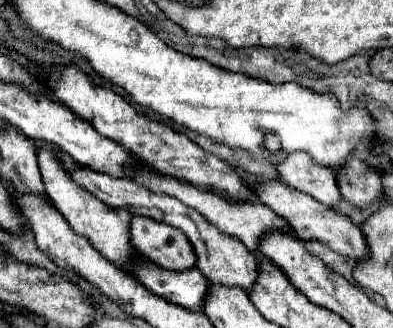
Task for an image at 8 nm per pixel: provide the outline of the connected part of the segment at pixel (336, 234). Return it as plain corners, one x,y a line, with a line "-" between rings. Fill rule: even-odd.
263,181
261,185
253,187
257,199
261,199
261,203
265,203
267,207
271,207
277,215
281,215
291,229
297,233
297,237
301,241
319,241
327,247
331,247
333,251
337,251
339,255
351,257
355,261
365,261
369,259
369,247
365,243
365,235
361,233
359,225
355,225
349,217
345,217
343,213
325,207
323,203
317,203
313,197
295,191
293,187
287,187
283,181

